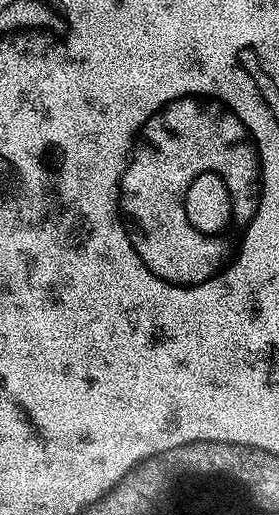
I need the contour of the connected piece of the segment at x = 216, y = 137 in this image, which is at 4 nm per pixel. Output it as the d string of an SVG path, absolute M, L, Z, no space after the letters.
M209 97L174 99L167 107L161 107L138 132L129 159L134 163L190 163L190 175L195 181L201 180L209 171L219 175L230 198L230 211L239 225L252 221L262 196L262 163L254 140L245 125L223 103Z

